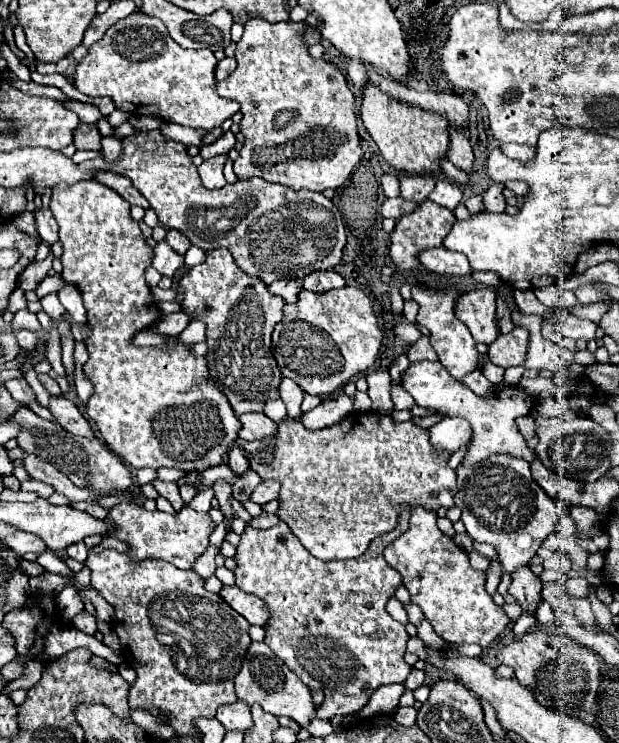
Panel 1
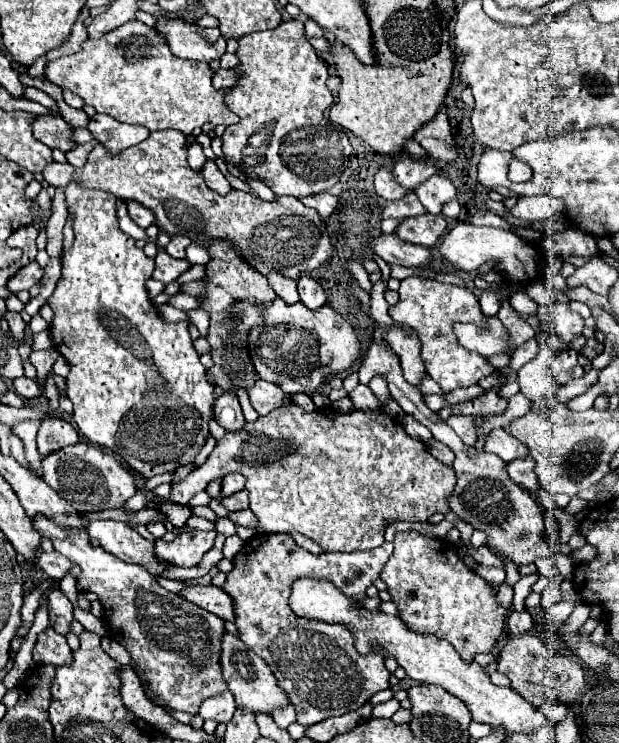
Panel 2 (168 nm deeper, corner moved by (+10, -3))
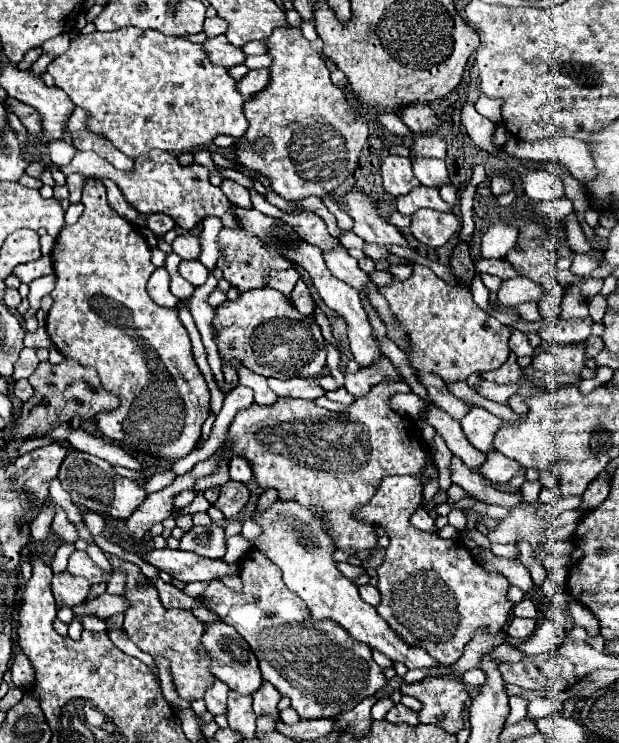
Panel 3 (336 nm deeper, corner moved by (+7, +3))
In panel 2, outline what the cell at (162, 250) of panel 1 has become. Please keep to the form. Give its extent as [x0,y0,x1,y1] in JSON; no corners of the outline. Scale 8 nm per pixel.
[153,250,191,284]

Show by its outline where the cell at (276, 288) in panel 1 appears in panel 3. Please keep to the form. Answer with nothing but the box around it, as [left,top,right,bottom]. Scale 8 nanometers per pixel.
[268,268,300,296]

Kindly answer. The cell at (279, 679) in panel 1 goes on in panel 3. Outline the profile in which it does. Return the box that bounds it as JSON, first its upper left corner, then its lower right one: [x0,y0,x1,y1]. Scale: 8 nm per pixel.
[202,622,264,694]

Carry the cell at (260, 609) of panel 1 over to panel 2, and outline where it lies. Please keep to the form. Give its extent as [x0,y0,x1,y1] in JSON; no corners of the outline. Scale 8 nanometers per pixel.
[179,586,233,620]

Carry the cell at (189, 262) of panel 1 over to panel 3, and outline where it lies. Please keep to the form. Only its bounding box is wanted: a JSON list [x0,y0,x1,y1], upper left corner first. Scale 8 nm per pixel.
[200,216,222,270]

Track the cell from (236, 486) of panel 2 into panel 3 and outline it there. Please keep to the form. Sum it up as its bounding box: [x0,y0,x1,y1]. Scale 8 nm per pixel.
[230,458,252,484]

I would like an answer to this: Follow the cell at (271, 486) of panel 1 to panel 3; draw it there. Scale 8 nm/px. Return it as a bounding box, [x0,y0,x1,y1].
[216,482,250,518]

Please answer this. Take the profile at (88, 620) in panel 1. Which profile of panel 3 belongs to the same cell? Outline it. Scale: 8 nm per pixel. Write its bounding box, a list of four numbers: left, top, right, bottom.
[52,572,90,608]

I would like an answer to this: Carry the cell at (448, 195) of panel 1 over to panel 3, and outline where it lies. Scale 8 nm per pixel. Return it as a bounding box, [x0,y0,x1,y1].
[414,160,450,186]

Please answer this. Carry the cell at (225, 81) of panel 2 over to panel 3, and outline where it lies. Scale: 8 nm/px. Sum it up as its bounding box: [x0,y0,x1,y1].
[236,68,268,98]

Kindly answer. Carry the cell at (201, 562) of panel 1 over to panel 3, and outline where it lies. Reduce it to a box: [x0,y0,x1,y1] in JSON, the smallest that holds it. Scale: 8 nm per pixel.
[220,536,250,564]

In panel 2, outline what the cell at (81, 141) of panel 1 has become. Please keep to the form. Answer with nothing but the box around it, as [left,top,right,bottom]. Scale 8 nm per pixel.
[33,116,75,152]

